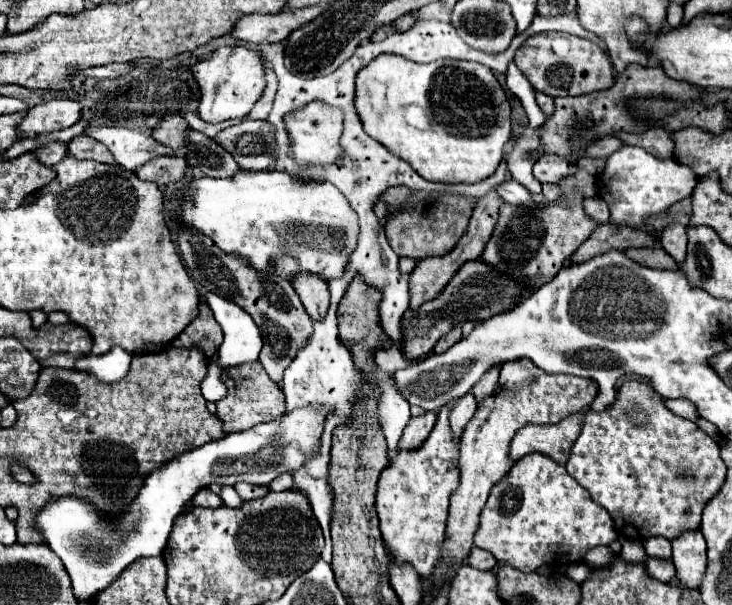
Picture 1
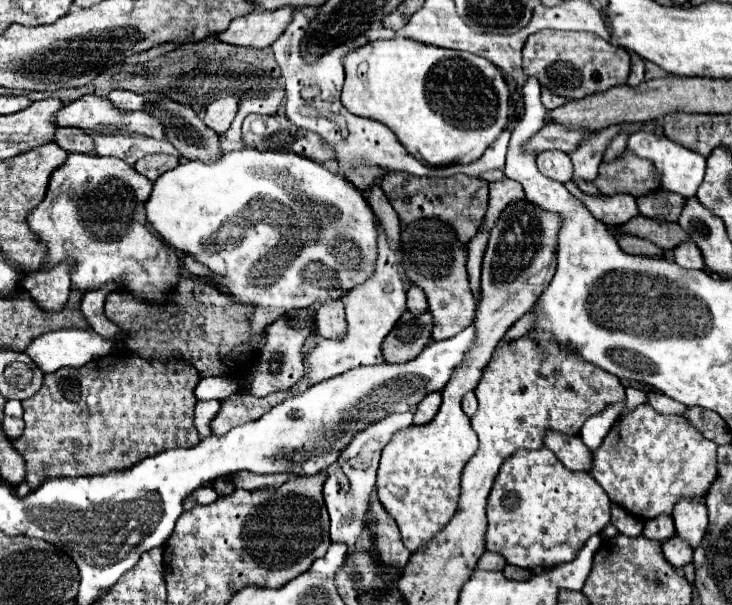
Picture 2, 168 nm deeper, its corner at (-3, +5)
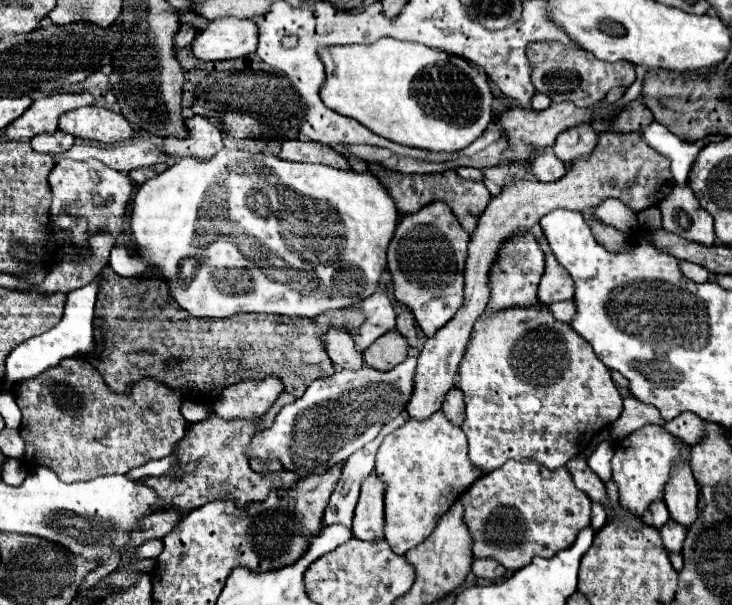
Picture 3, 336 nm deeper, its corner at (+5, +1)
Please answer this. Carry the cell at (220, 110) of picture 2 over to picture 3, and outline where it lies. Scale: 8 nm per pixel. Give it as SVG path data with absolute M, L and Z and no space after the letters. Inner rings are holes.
M192 116L186 122L188 136L184 140L162 140L160 148L174 158L196 158L196 160L210 160L222 150L222 130L216 122L206 116Z

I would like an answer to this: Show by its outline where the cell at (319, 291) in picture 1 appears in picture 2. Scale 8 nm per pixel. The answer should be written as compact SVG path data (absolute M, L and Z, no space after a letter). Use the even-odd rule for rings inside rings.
M326 300L314 310L314 322L316 332L324 338L338 340L346 332L346 320L344 320L344 306L342 300Z

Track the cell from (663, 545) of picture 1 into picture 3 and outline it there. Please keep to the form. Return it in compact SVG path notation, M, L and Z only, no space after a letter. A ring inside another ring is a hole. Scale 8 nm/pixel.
M656 500L656 502L652 502L652 504L646 508L646 512L642 514L642 518L644 518L644 522L646 522L648 526L662 528L662 526L668 522L668 518L670 518L664 500Z

